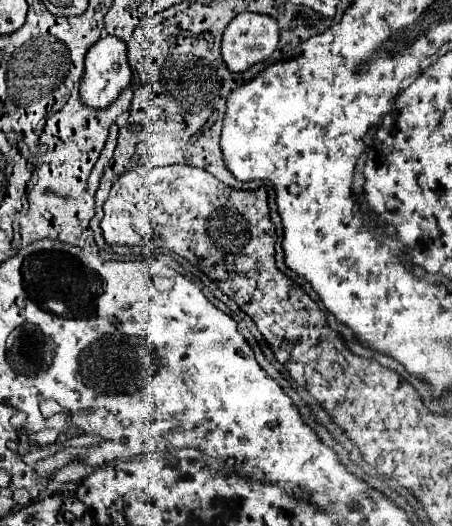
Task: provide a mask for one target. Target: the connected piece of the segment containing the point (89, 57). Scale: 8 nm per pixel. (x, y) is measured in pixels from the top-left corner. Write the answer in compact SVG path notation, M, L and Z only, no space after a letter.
M104 36L100 38L86 54L86 66L84 66L84 76L80 82L80 102L92 110L102 110L108 108L122 90L126 90L132 84L132 72L126 60L126 46L122 46L122 40L114 36Z

